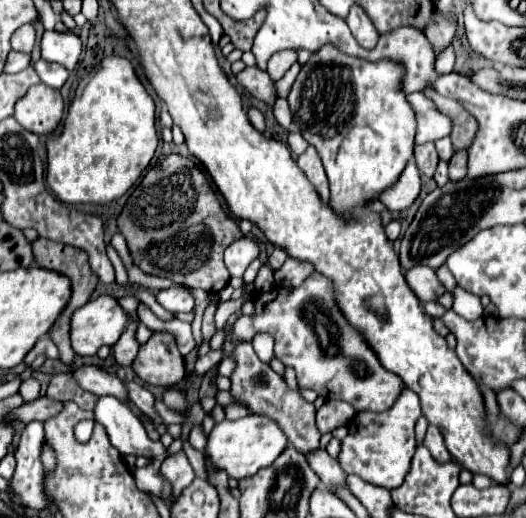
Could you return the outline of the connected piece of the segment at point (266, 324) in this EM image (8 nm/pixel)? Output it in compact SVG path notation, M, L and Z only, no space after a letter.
M312 273L300 287L278 287L270 293L256 295L254 307L254 317L242 315L234 323L230 341L236 345L242 341L252 341L258 331L272 333L276 341L276 357L284 365L294 367L300 387L314 389L324 399L348 401L358 413L388 411L404 391L402 379L390 371L384 371L364 337L348 325L336 307L332 283L324 275Z

